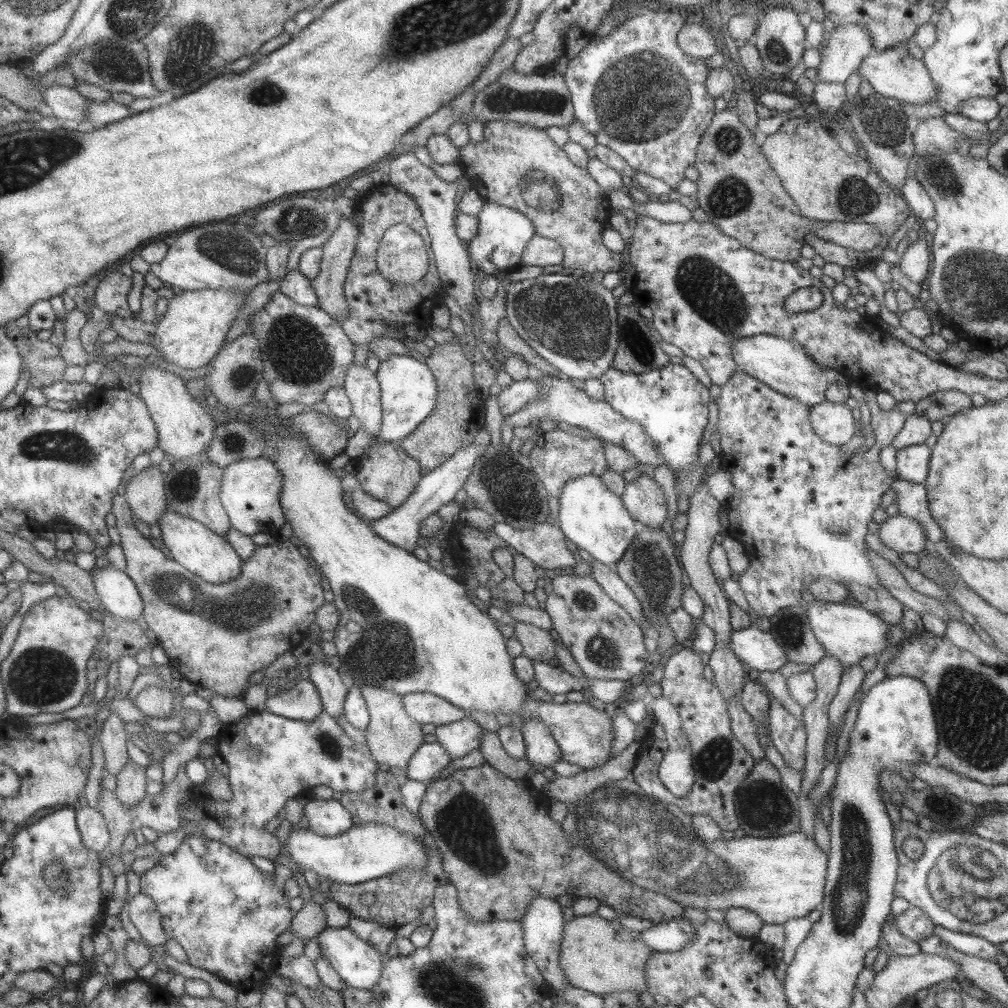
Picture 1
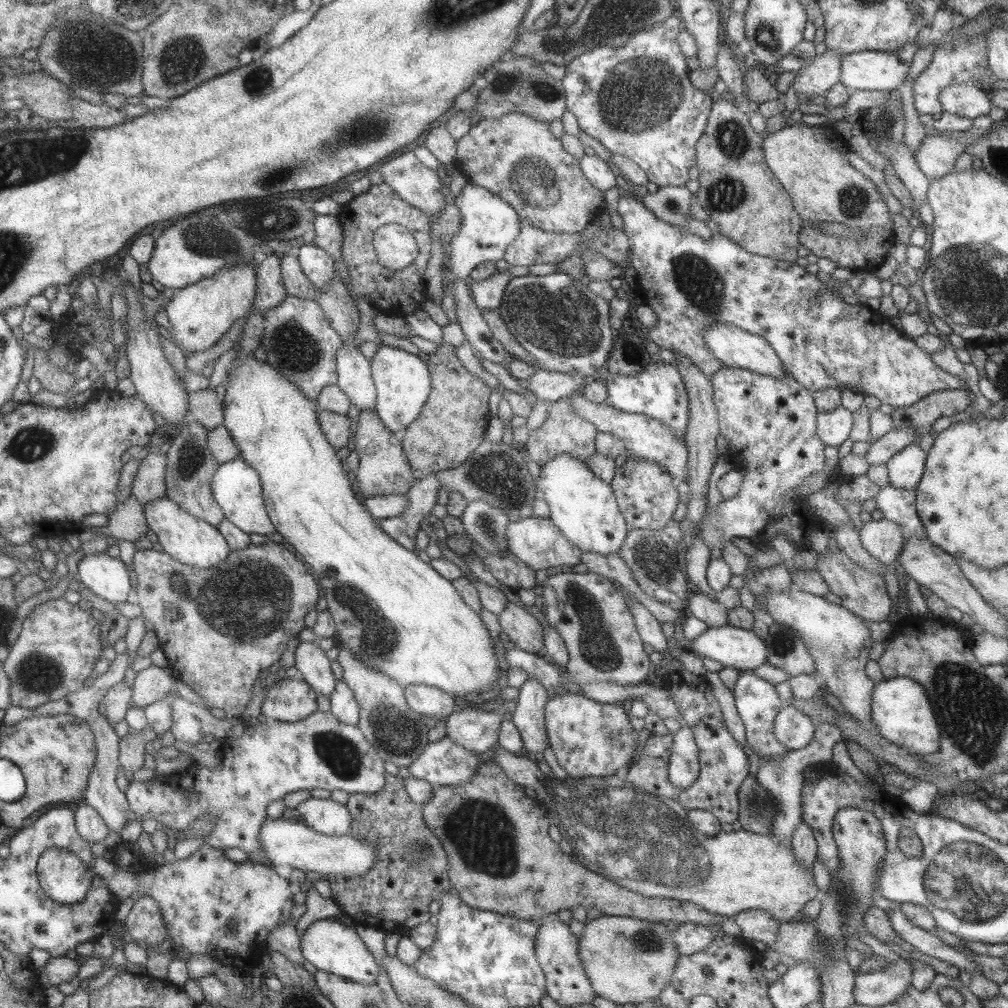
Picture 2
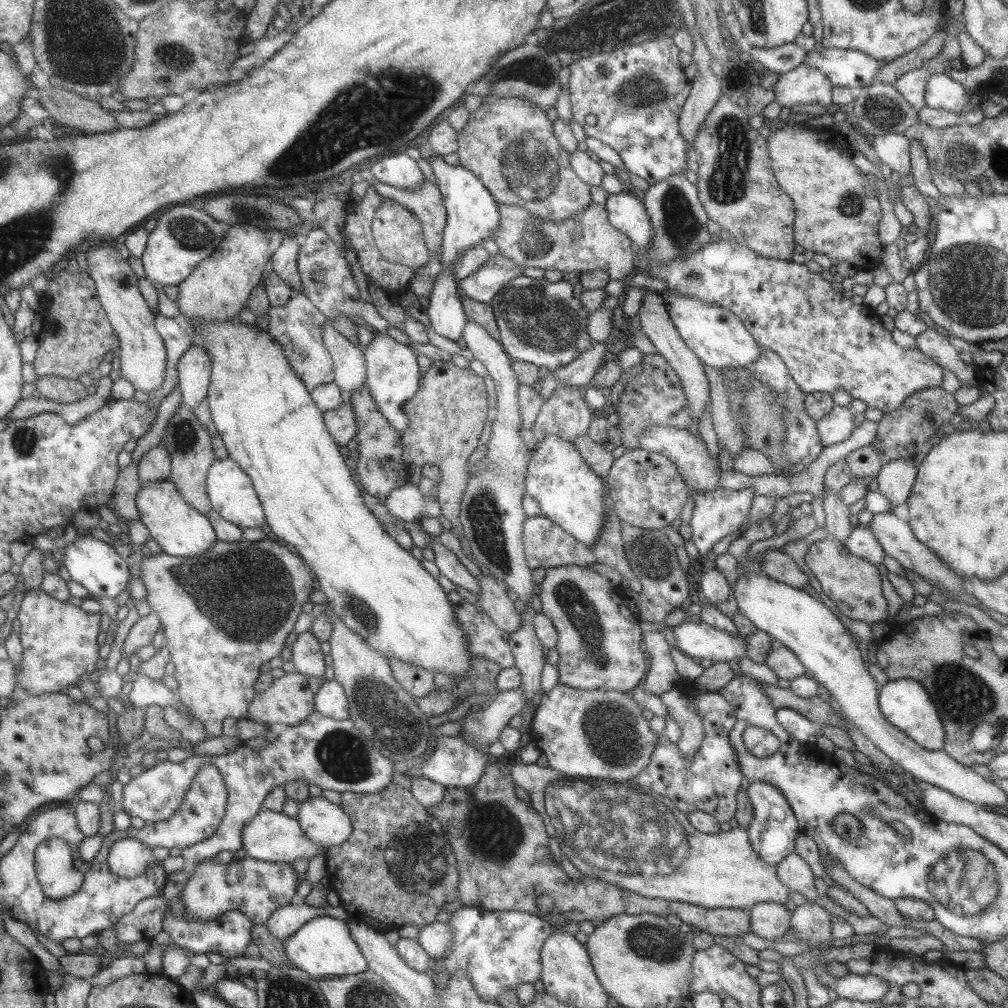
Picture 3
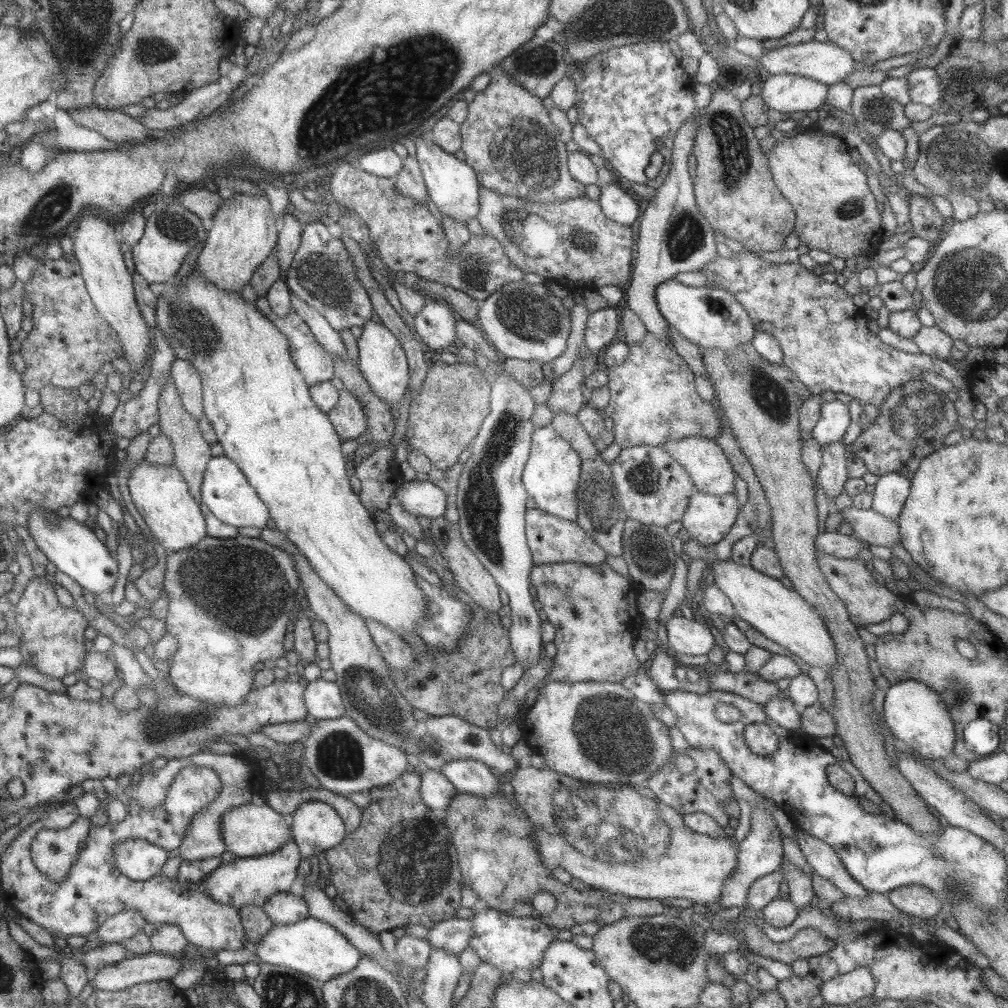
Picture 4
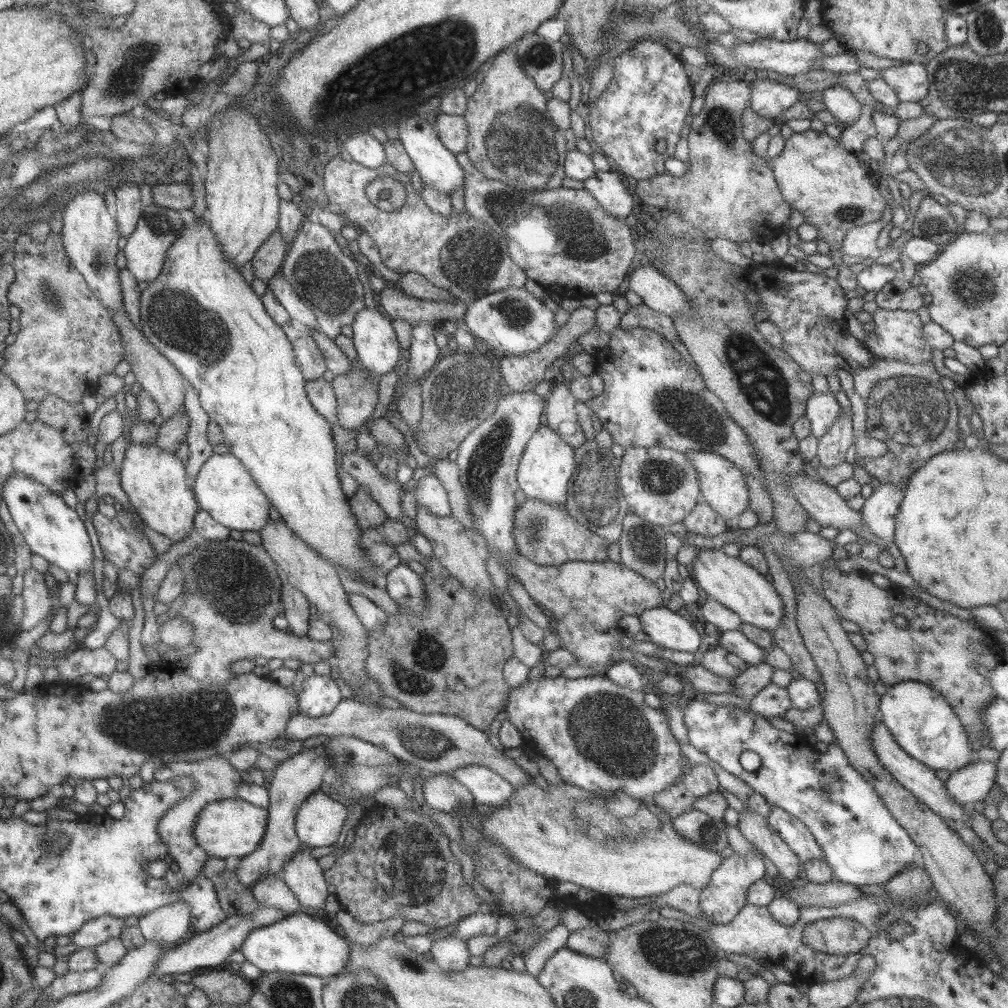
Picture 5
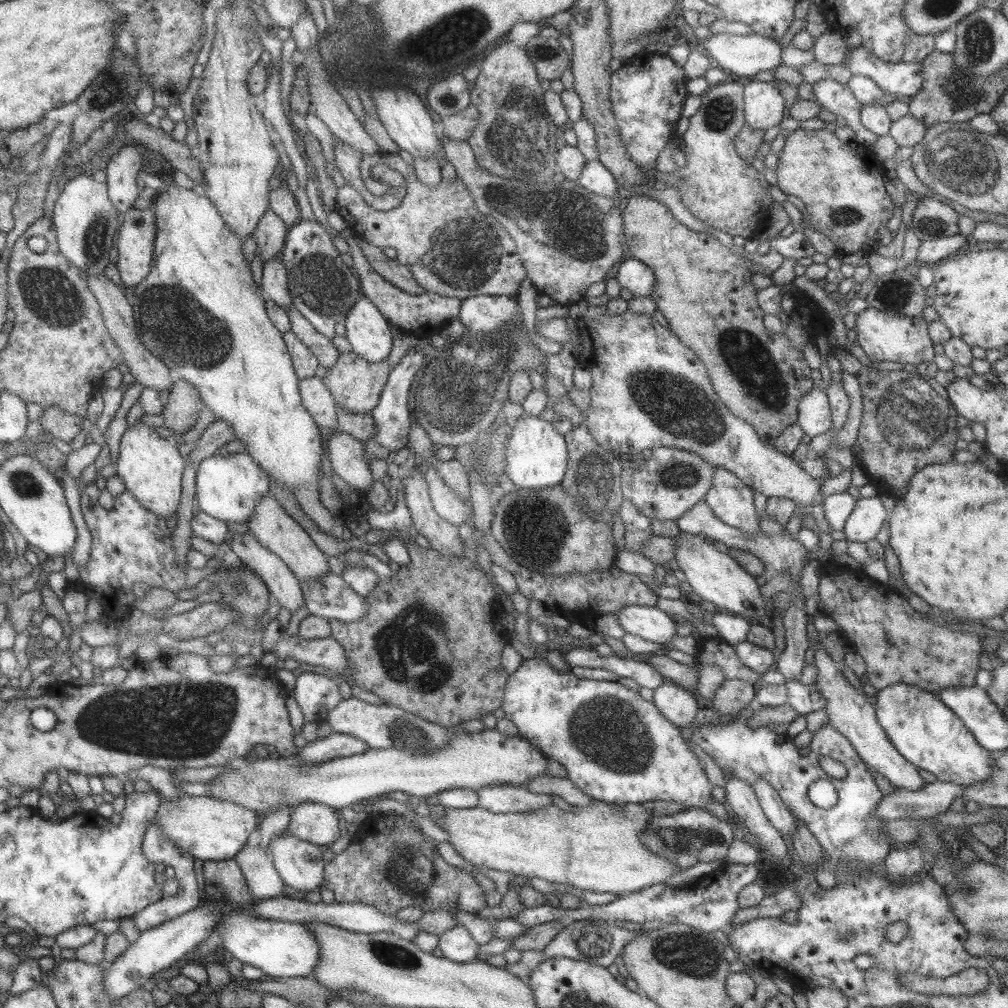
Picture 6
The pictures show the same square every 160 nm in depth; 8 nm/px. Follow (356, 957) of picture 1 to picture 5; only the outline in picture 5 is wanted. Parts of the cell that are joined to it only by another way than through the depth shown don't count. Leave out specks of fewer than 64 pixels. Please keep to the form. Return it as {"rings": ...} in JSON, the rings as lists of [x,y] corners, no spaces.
{"rings":[[[304,910],[251,929],[243,940],[240,951],[244,961],[254,964],[262,973],[288,972],[320,976],[322,979],[341,973],[349,957],[347,940],[332,922],[325,918],[313,917]]]}

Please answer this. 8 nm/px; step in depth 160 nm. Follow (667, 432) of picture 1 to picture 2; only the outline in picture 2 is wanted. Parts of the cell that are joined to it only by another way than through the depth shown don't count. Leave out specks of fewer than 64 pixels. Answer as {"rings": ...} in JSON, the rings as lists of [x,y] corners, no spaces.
{"rings":[[[651,363],[635,376],[609,375],[604,370],[600,373],[606,386],[607,399],[612,408],[621,412],[639,413],[659,420],[667,425],[672,433],[684,444],[688,410],[687,391],[674,364]]]}

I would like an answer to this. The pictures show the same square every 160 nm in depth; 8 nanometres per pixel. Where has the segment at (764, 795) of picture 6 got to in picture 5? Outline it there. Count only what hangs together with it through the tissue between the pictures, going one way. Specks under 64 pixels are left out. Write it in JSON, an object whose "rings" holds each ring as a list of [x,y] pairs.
{"rings":[[[771,804],[767,825],[781,838],[781,841],[798,856],[801,865],[809,859],[823,859],[823,853],[809,830],[787,812]]]}

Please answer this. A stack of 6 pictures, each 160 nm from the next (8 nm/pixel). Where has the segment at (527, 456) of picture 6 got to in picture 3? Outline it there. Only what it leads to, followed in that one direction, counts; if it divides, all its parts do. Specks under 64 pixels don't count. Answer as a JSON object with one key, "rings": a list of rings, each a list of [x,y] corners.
{"rings":[[[545,435],[533,448],[533,454],[528,459],[524,474],[525,494],[532,496],[539,505],[540,514],[546,516],[551,522],[558,524],[565,532],[568,532],[574,539],[583,543],[584,546],[591,546],[595,537],[599,534],[604,523],[606,508],[609,506],[607,495],[602,495],[603,479],[593,473],[587,464],[581,459],[575,445],[566,440],[560,439],[557,435]]]}

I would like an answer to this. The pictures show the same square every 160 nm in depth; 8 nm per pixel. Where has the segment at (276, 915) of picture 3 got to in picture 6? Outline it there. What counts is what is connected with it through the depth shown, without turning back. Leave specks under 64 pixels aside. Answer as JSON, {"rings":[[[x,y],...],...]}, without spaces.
{"rings":[[[261,846],[244,847],[234,859],[253,896],[268,899],[283,894],[284,883],[277,875],[269,854],[261,850]]]}

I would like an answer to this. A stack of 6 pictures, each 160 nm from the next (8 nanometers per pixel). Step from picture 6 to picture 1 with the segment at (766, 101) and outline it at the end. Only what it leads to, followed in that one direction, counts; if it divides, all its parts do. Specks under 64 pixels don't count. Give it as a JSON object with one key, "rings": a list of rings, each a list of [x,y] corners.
{"rings":[[[837,26],[830,32],[827,45],[820,48],[815,81],[843,83],[856,72],[861,61],[872,53],[872,42],[863,26]]]}

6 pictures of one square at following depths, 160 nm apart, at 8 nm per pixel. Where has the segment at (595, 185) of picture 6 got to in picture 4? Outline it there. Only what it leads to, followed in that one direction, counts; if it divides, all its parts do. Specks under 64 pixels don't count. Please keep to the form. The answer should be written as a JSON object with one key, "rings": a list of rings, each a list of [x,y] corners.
{"rings":[[[616,179],[604,185],[598,183],[597,185],[599,185],[597,202],[602,213],[613,222],[631,226],[639,216],[639,204],[617,185]]]}

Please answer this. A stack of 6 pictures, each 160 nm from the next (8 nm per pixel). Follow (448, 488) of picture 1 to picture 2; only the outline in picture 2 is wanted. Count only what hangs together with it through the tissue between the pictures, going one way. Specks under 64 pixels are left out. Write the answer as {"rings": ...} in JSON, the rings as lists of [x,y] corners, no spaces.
{"rings":[[[433,473],[425,476],[424,479],[415,480],[405,493],[408,501],[404,511],[395,518],[385,518],[379,523],[383,532],[403,548],[416,553],[415,532],[420,522],[427,515],[433,514],[435,493],[439,488],[439,481]]]}

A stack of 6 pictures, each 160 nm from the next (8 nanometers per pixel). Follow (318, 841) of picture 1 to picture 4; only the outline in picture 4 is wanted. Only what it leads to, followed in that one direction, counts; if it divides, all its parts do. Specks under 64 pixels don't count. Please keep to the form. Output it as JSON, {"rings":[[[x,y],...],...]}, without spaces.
{"rings":[[[256,800],[223,812],[223,816],[220,816],[219,827],[220,841],[223,841],[225,851],[239,858],[271,854],[271,852],[283,848],[283,844],[292,838],[289,819],[272,810],[264,802]]]}

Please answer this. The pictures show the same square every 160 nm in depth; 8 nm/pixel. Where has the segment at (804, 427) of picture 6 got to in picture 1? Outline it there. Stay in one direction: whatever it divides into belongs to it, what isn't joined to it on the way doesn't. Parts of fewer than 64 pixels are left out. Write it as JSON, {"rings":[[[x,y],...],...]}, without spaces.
{"rings":[[[824,401],[812,406],[809,414],[813,432],[827,444],[842,446],[856,431],[851,410],[844,403]]]}

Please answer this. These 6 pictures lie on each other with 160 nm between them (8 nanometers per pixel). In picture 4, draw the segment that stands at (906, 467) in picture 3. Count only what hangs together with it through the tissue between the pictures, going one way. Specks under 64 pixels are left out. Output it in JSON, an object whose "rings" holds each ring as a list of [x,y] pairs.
{"rings":[[[887,472],[875,482],[870,508],[889,520],[897,521],[909,491],[909,478]]]}

